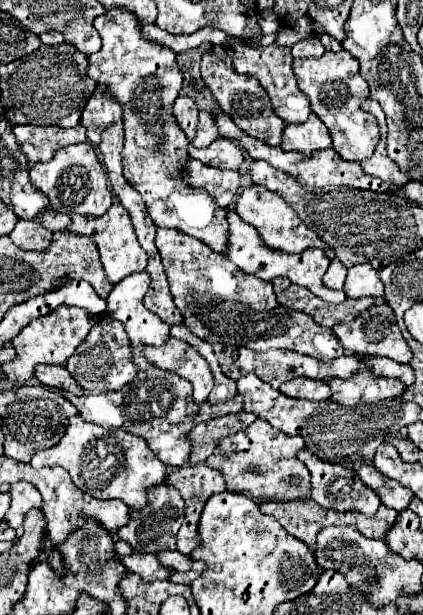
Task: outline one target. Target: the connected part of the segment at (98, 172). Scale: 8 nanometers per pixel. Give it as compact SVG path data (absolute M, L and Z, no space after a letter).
M74 144L60 148L50 162L38 164L30 170L30 182L48 196L52 210L62 214L102 216L112 206L112 194L106 186L106 172L90 144Z

